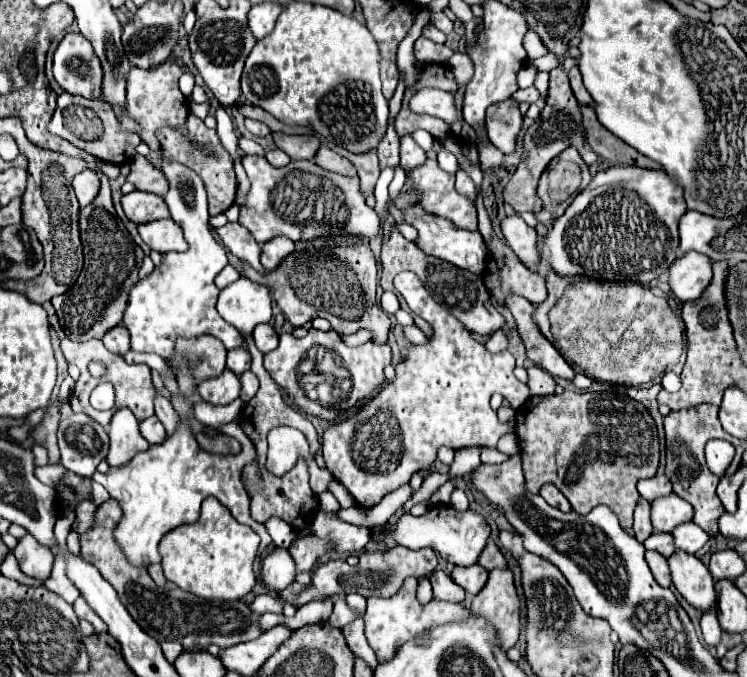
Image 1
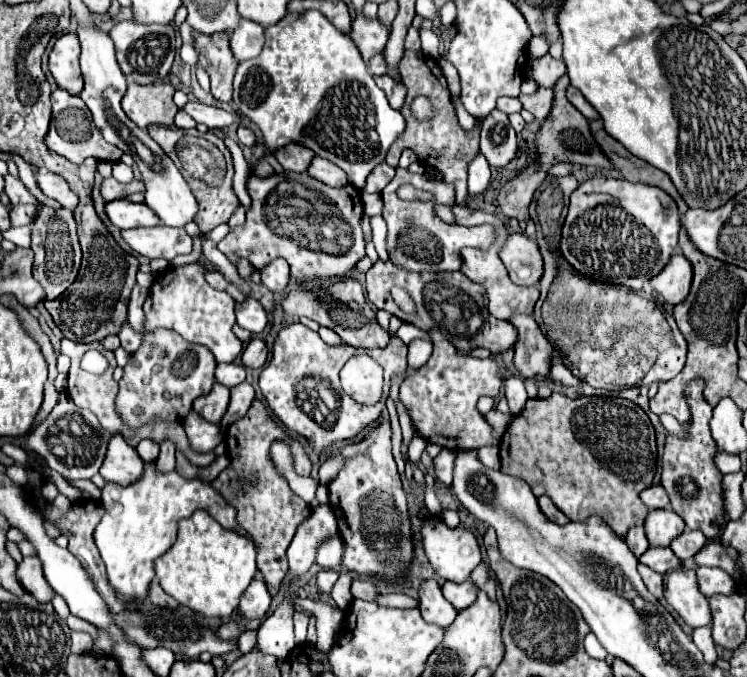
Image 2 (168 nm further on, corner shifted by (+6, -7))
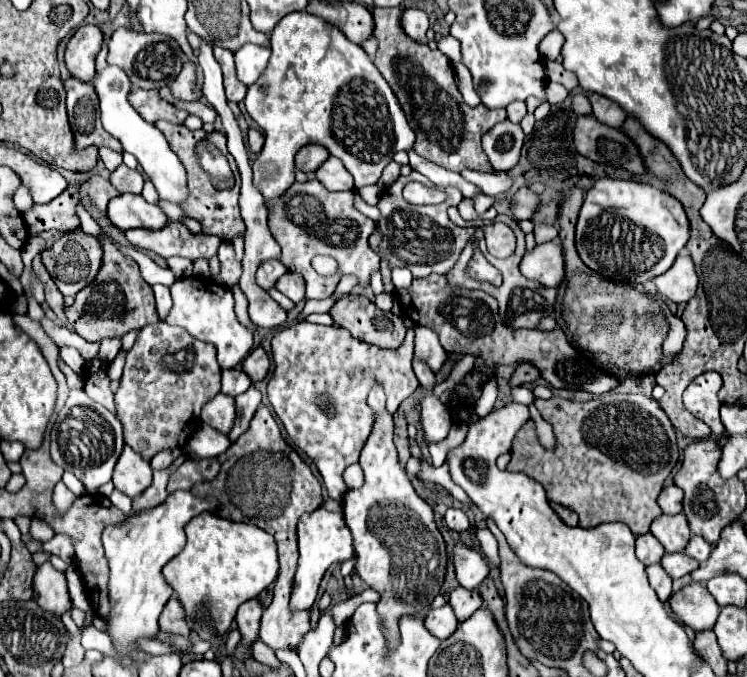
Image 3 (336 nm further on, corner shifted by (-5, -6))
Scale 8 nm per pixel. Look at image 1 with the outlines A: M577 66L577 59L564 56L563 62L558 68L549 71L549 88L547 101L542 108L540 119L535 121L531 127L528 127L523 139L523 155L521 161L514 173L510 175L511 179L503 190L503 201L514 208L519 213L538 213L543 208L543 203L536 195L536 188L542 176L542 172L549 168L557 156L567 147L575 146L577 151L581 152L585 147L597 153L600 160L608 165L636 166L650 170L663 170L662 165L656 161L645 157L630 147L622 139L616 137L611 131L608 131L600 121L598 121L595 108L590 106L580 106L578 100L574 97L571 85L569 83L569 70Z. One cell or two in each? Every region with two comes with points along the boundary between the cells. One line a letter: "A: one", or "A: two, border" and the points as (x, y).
A: two, border (581, 106), (582, 126), (587, 146)

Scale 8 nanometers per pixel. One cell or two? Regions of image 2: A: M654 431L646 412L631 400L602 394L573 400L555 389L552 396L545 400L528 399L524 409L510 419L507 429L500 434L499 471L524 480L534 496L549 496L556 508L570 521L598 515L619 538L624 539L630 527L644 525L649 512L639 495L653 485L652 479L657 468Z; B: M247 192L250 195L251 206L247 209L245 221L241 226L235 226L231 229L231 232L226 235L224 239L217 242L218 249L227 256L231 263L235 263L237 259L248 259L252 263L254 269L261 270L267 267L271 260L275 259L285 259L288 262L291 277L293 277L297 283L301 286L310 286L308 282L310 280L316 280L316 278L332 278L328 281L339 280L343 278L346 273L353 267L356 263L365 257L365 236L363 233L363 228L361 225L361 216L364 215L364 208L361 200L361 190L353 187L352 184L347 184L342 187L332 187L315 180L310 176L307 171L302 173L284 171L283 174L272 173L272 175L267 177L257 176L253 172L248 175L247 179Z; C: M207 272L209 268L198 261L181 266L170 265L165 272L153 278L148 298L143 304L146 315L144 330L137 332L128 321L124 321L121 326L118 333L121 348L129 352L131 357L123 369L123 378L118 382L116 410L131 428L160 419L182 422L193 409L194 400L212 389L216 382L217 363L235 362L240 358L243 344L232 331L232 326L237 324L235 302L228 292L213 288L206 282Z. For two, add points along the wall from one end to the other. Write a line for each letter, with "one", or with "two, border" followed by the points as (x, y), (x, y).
A: one
B: one
C: two, border (131, 354), (150, 332), (166, 328), (177, 331), (188, 341), (205, 345), (217, 362)

